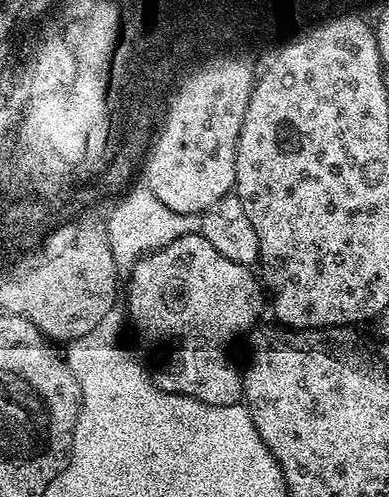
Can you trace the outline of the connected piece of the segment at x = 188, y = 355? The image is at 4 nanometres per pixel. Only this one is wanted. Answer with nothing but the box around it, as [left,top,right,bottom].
[127,232,260,405]

